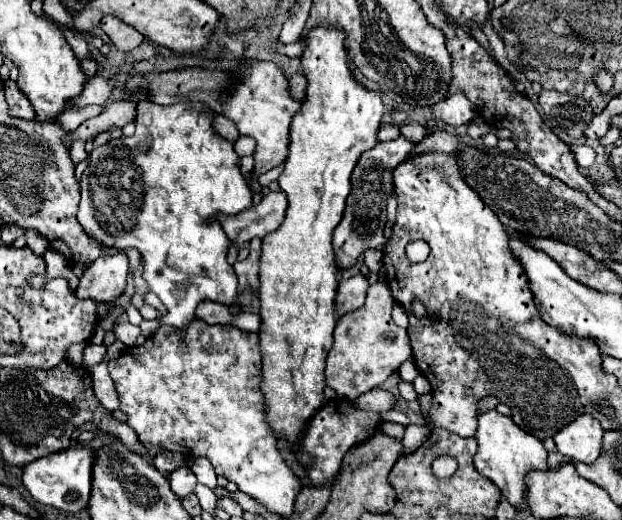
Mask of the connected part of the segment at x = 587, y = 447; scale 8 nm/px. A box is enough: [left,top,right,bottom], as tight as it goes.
[553,416,603,464]

